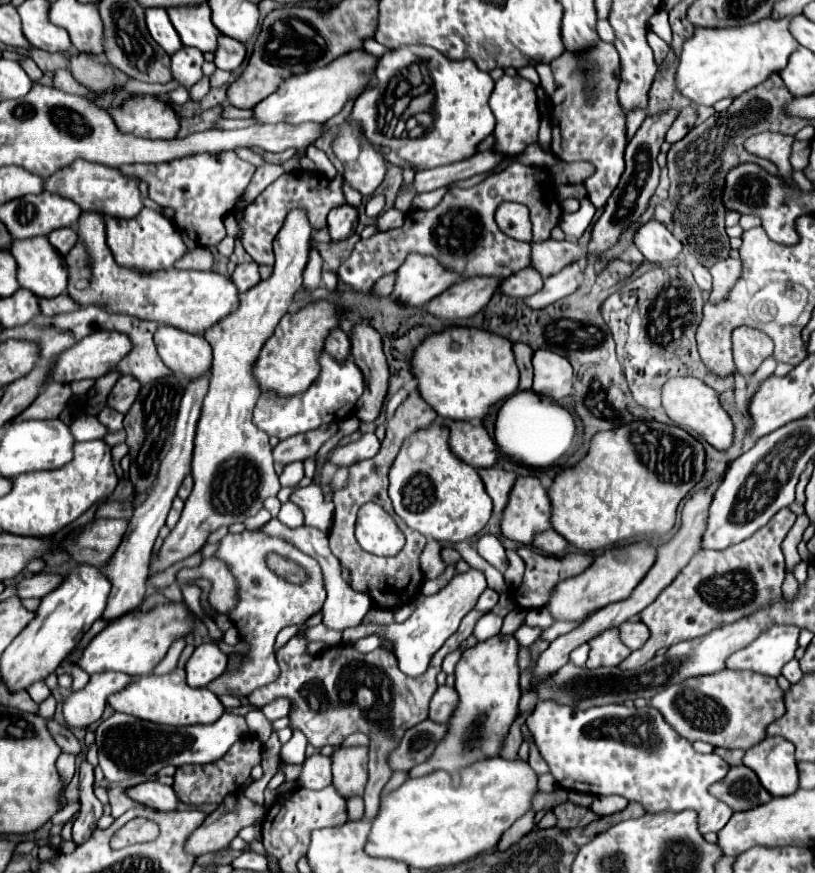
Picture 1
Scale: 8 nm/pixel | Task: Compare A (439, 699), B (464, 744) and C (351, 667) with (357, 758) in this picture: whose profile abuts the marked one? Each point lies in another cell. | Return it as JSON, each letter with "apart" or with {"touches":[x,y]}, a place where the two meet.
{"A":"apart","B":"apart","C":{"touches":[367,770]}}

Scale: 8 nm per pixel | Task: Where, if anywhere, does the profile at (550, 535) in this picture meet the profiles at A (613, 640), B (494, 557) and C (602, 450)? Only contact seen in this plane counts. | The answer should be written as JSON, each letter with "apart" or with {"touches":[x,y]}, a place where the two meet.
{"A":"apart","B":"apart","C":{"touches":[560,534]}}

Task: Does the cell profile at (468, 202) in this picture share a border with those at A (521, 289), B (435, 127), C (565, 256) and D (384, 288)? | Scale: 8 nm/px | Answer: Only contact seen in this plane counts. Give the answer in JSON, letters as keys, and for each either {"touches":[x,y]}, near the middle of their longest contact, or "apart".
{"A":{"touches":[515,272]},"B":"apart","C":{"touches":[530,254]},"D":{"touches":[383,276]}}

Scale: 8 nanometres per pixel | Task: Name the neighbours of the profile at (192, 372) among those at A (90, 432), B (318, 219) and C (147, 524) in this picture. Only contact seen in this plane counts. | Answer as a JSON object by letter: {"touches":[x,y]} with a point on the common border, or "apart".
{"A":"apart","B":"apart","C":{"touches":[199,377]}}

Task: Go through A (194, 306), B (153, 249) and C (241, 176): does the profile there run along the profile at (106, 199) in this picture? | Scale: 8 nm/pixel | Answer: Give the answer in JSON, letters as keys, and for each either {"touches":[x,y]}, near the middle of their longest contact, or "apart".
{"A":{"touches":[95,211]},"B":{"touches":[132,216]},"C":{"touches":[127,176]}}

